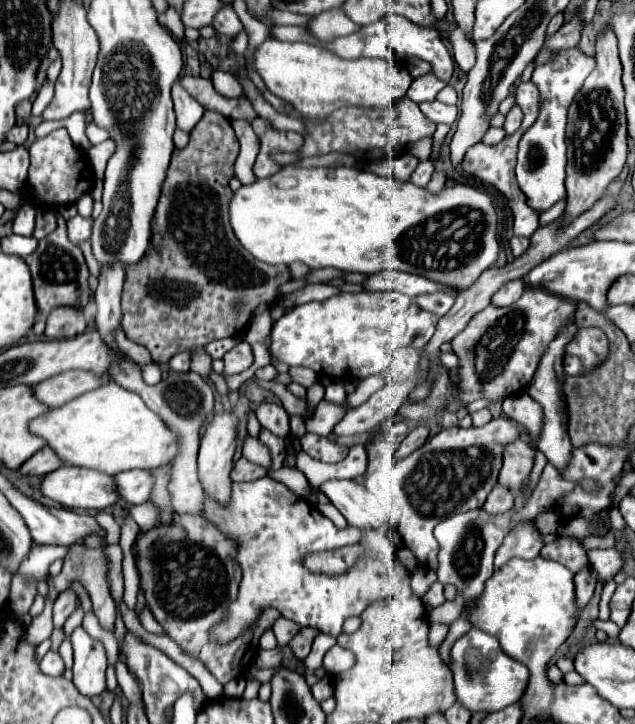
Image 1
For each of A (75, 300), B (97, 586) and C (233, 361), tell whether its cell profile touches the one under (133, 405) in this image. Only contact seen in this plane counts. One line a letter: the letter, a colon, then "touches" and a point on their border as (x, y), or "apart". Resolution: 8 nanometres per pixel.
A: apart
B: apart
C: apart

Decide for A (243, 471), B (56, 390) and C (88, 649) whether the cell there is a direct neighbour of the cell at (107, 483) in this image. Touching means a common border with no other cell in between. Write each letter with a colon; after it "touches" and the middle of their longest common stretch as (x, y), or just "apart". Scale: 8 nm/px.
A: apart
B: apart
C: apart

